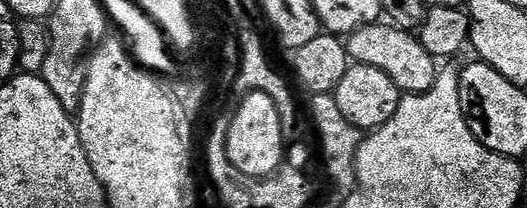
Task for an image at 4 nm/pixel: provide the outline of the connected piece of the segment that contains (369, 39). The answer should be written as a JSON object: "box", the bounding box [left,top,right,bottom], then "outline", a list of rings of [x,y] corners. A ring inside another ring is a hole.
{"box":[345,21,439,93],"outline":[[[382,21],[372,23],[349,36],[345,40],[345,46],[349,51],[349,58],[354,63],[372,65],[388,73],[388,77],[392,77],[398,90],[403,93],[426,91],[433,87],[438,79],[439,64],[434,56],[428,53],[428,49],[424,49],[421,38],[417,34],[403,31],[400,27],[387,25]]]}

